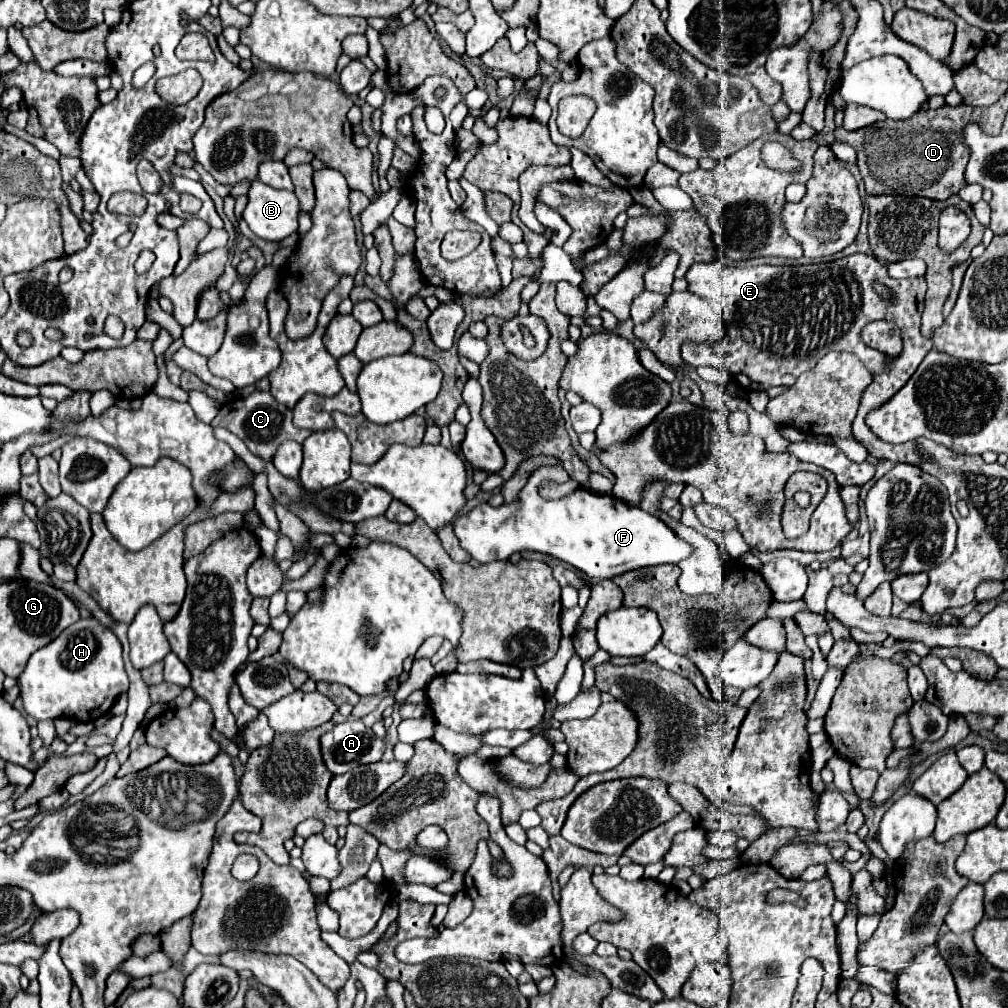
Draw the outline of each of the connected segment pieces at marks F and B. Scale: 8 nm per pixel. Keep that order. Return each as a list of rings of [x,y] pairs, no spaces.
[[[539,467],[521,489],[515,503],[503,503],[501,507],[481,503],[467,515],[457,515],[453,531],[461,549],[479,563],[507,561],[515,551],[539,551],[573,565],[587,577],[599,579],[609,579],[649,565],[677,565],[691,555],[693,547],[683,539],[677,539],[677,535],[659,521],[657,515],[651,515],[641,507],[627,505],[613,495],[591,493],[587,489],[577,489],[559,501],[547,501],[539,495],[539,487],[543,483],[563,483],[567,479],[569,475],[563,467]]]
[[[263,181],[251,183],[247,193],[249,203],[243,211],[243,219],[251,231],[267,241],[283,241],[297,233],[299,199],[293,191],[273,189]]]

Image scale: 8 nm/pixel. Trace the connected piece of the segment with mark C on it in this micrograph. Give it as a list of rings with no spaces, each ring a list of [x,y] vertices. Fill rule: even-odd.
[[[255,391],[245,399],[233,399],[231,403],[221,405],[221,409],[211,425],[229,429],[249,447],[249,451],[253,455],[263,457],[263,459],[273,459],[275,451],[279,449],[279,445],[285,439],[293,439],[297,443],[303,443],[311,435],[311,431],[295,427],[293,425],[293,411],[289,407],[283,407],[281,403],[277,403],[275,397],[271,393],[265,393],[265,391]]]

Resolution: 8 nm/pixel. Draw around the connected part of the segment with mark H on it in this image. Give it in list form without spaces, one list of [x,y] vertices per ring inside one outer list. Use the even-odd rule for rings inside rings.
[[[79,619],[57,639],[37,649],[19,677],[25,711],[37,721],[71,717],[75,721],[97,721],[107,715],[115,699],[129,689],[121,657],[121,643],[115,633],[97,619]]]

